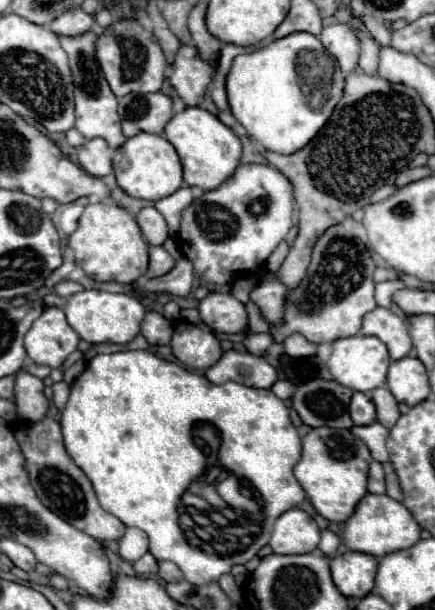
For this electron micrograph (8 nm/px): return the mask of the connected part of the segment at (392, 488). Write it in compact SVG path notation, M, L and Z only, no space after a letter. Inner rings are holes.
M384 462L384 472L386 472L386 494L394 500L404 500L404 494L402 494L402 488L400 488L400 482L398 482L398 476L396 476L396 470L392 468L390 462Z

